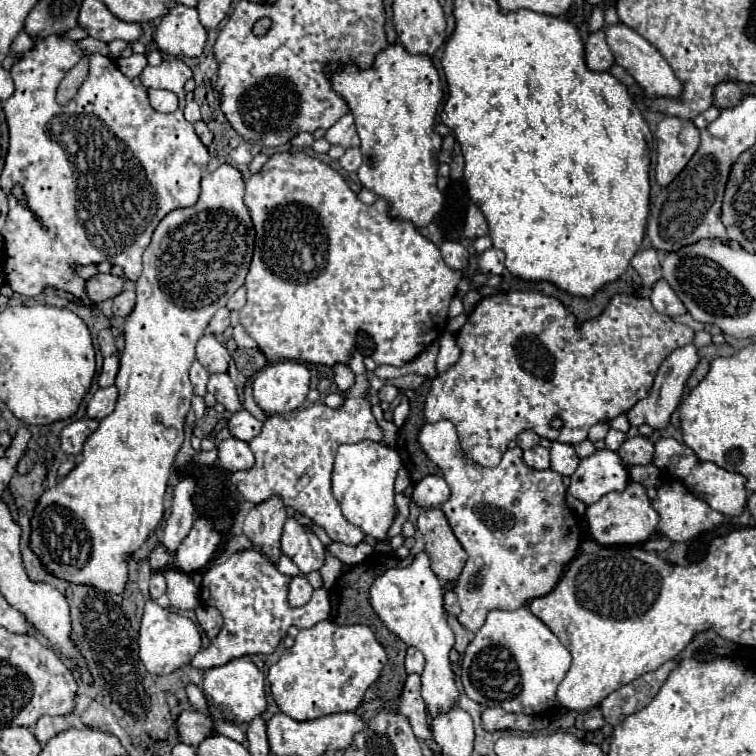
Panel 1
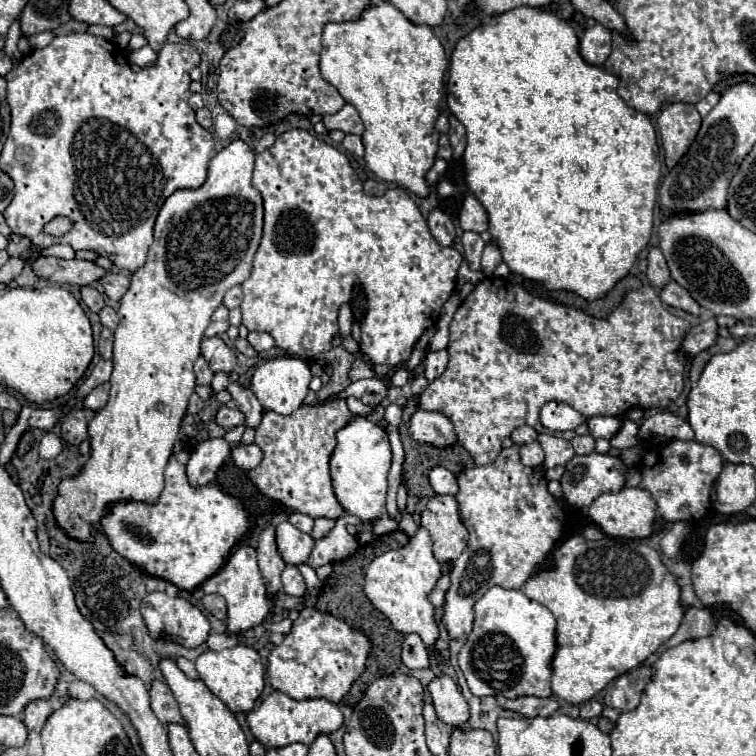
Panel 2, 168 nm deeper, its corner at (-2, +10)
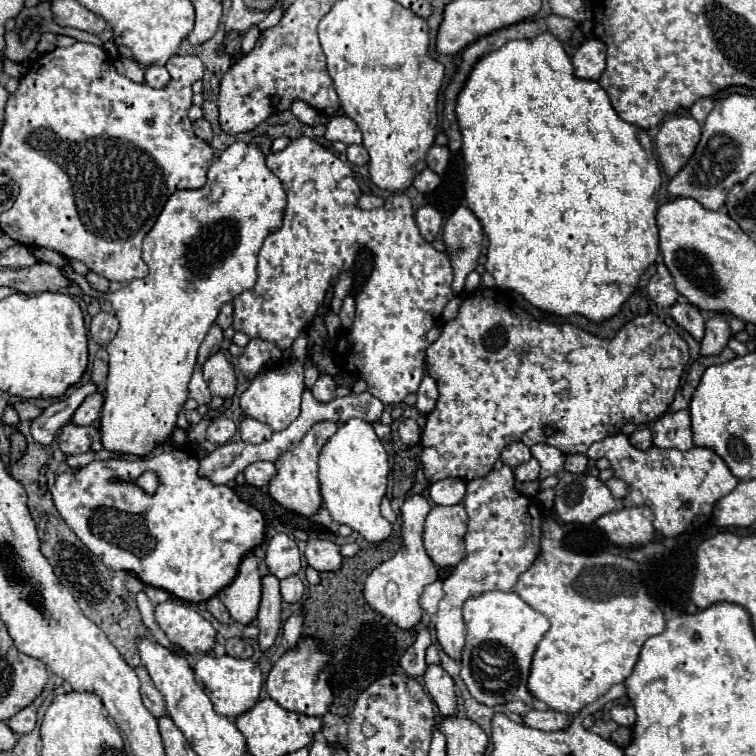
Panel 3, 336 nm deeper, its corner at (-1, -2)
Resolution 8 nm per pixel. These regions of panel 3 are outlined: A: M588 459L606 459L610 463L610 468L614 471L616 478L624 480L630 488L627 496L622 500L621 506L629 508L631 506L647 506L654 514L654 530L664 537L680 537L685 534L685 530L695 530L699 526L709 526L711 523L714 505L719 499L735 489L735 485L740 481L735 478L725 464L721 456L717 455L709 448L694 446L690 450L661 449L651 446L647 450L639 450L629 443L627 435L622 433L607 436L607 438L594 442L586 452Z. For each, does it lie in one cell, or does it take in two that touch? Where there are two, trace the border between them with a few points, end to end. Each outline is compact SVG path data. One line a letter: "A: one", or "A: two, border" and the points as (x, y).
A: one

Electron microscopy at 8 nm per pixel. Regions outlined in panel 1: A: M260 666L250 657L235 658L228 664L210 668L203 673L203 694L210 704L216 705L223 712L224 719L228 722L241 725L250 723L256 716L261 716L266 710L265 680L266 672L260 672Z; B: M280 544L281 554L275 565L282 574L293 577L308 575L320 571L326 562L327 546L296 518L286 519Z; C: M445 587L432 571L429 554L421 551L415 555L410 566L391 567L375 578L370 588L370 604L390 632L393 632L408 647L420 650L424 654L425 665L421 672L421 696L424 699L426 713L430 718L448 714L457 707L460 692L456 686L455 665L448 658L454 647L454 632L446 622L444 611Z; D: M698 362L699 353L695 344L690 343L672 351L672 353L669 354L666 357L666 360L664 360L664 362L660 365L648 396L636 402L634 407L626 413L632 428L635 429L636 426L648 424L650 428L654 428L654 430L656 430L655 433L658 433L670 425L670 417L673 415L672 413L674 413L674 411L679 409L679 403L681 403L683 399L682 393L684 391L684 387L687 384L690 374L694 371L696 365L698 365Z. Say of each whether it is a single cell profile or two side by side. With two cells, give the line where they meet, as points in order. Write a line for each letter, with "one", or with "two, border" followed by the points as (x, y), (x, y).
A: one
B: two, border (281, 553), (291, 560), (301, 574)
C: one
D: one

